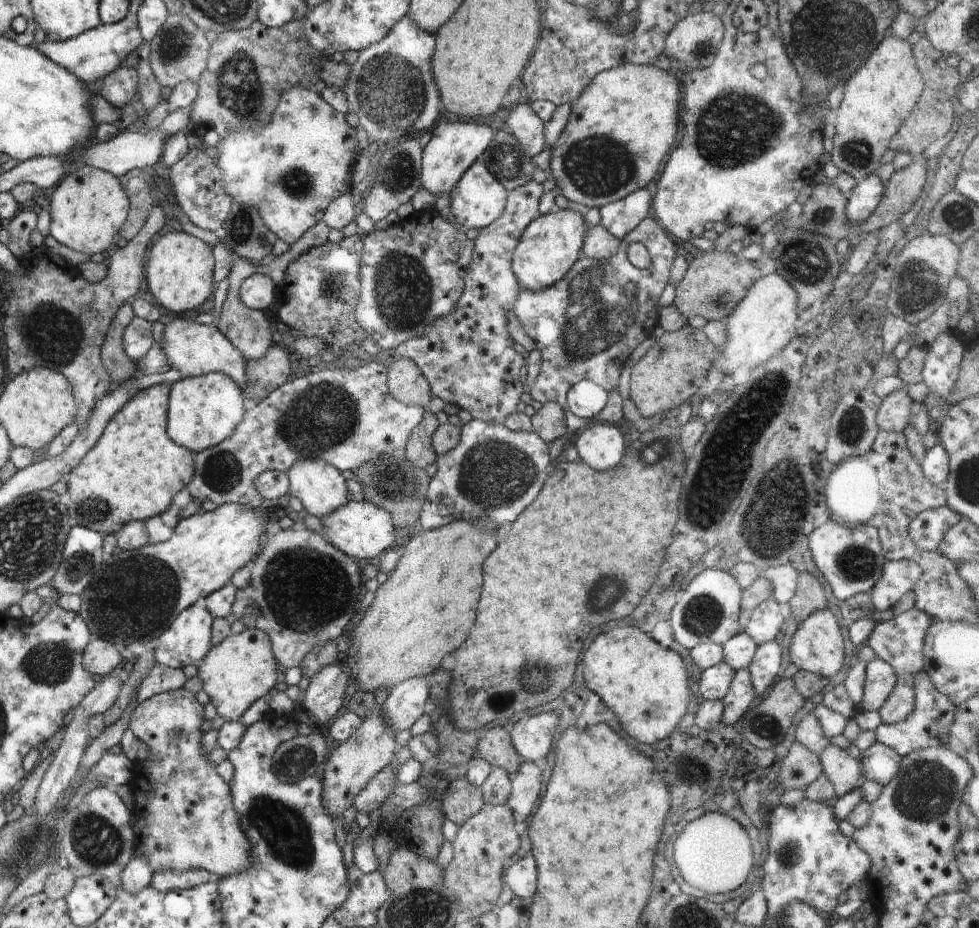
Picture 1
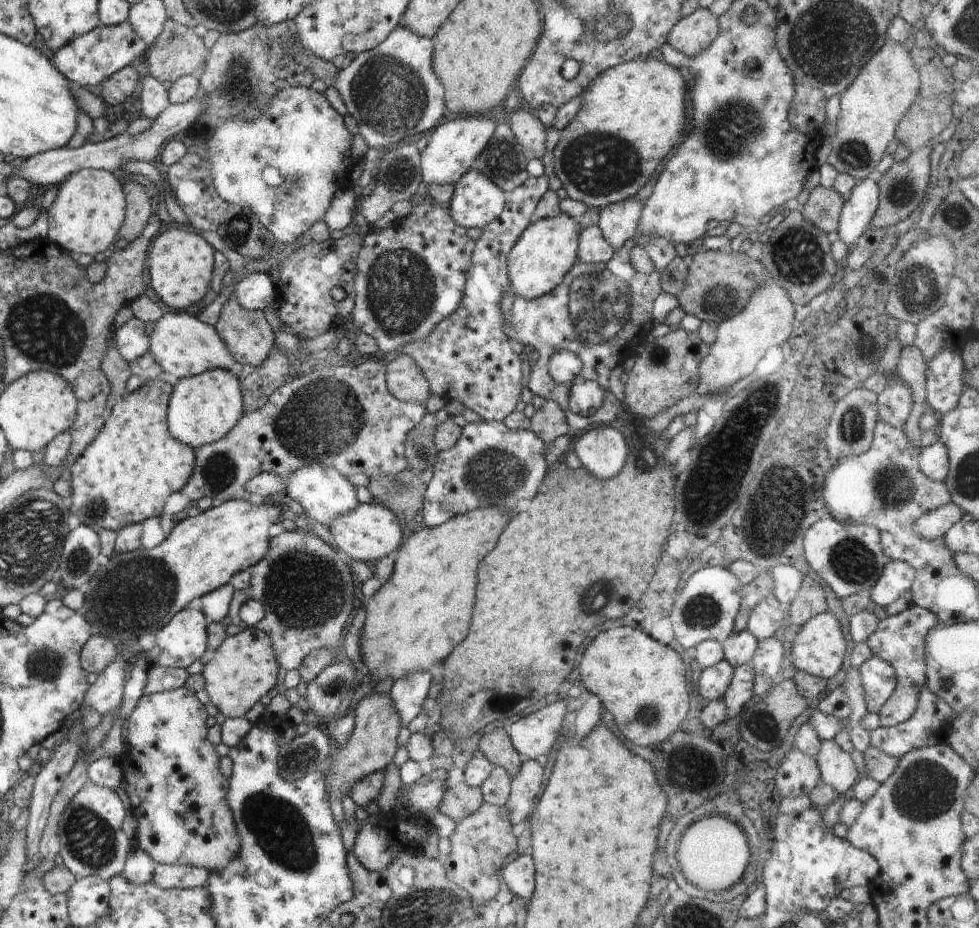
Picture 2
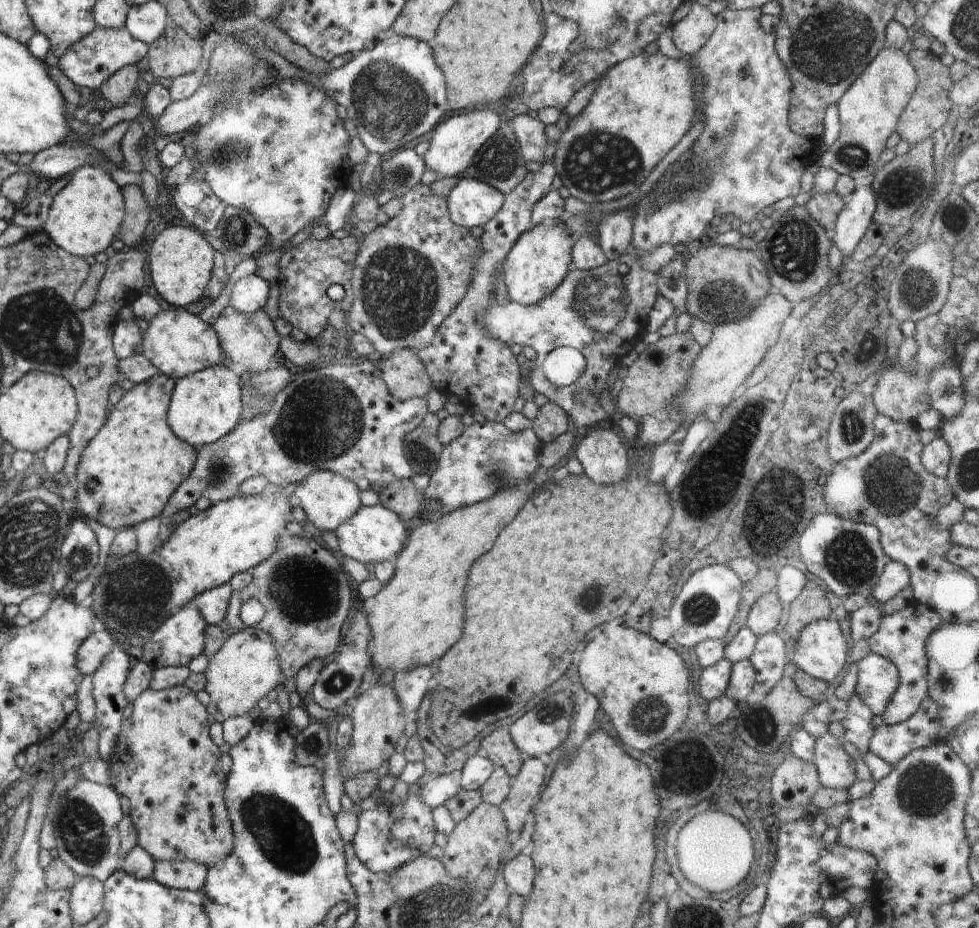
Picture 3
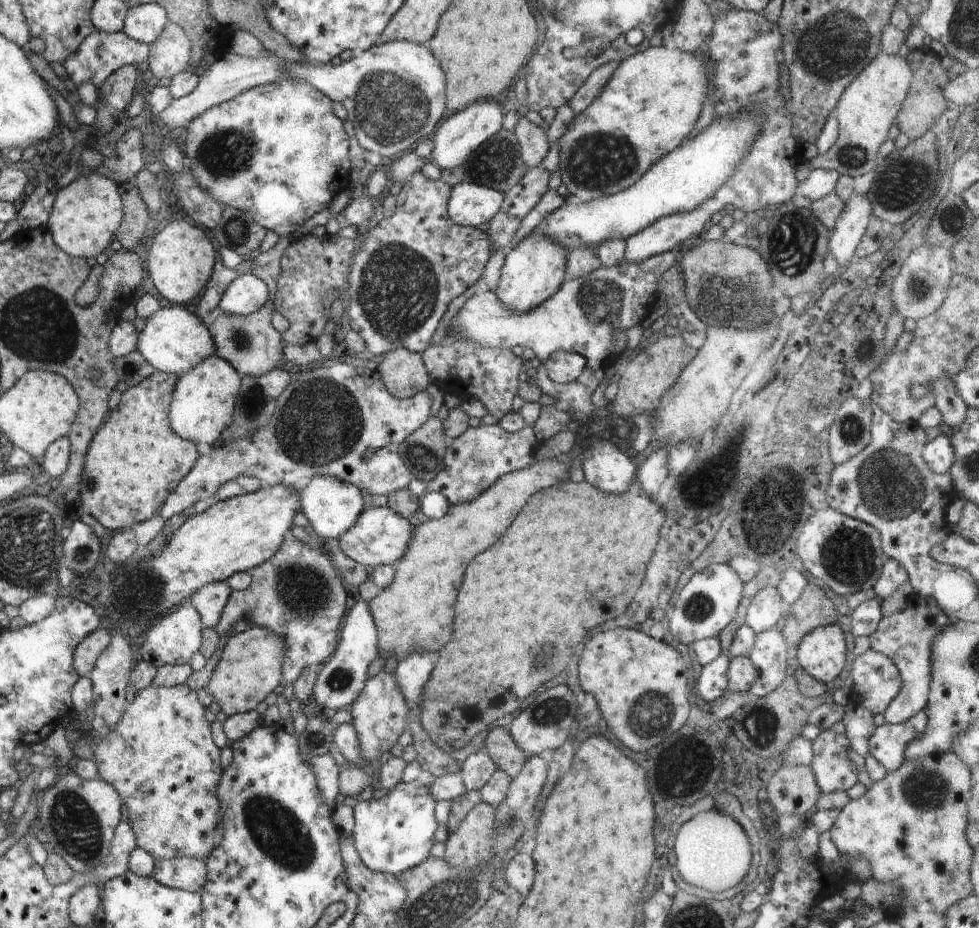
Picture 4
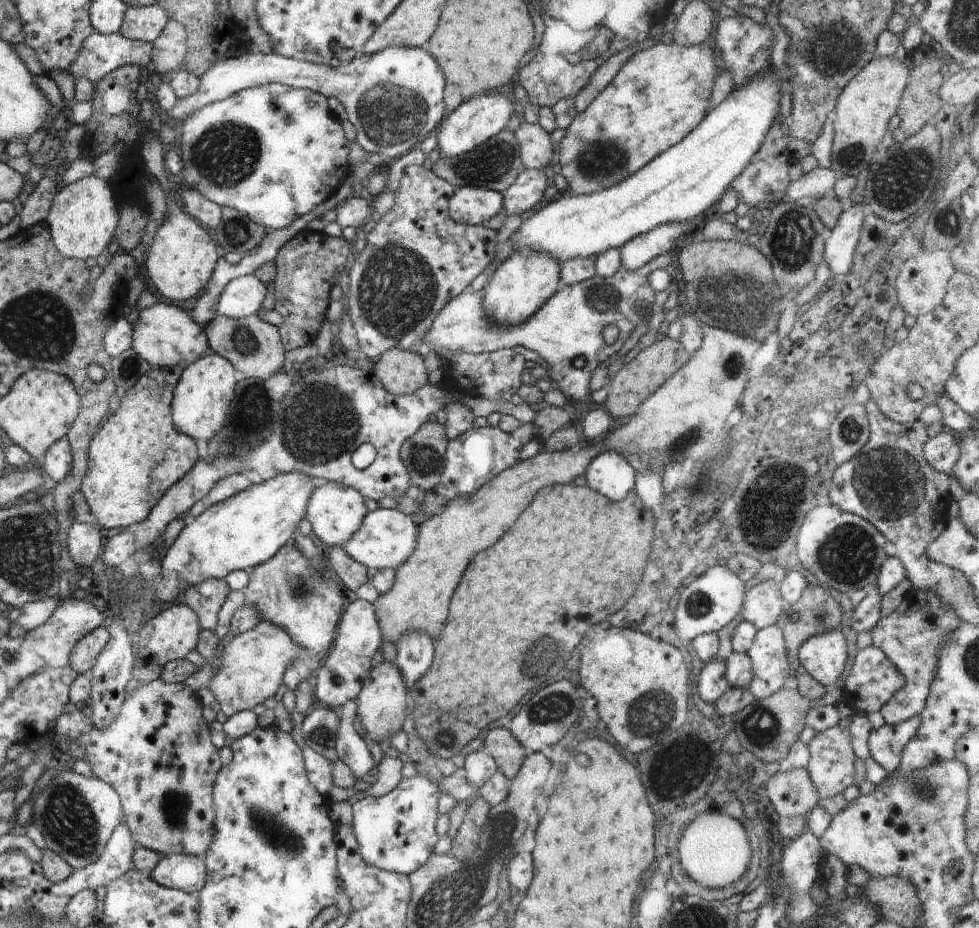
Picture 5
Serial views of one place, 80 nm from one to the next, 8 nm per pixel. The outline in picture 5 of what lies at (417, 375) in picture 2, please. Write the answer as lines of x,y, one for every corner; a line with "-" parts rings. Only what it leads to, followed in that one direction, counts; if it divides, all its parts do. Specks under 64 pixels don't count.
391,348
376,359
375,375
383,387
395,395
409,395
428,384
424,352

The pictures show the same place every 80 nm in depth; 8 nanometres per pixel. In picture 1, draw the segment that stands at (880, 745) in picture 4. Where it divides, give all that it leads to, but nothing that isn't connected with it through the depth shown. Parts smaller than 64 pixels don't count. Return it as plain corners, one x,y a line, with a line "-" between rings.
922,670
914,677
913,687
914,710
900,722
891,725
882,723
875,729
877,742
893,748
901,757
912,751
946,745
956,710
956,705
935,689
935,684
926,671

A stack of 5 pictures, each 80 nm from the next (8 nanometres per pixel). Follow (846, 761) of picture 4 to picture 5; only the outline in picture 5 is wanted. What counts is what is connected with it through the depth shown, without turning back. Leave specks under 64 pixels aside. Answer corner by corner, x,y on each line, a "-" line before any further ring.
835,725
832,728
820,731
807,744
810,751
807,771
812,782
818,791
819,798
842,795
843,792
854,783
854,758
855,752
852,750
847,729
839,728

